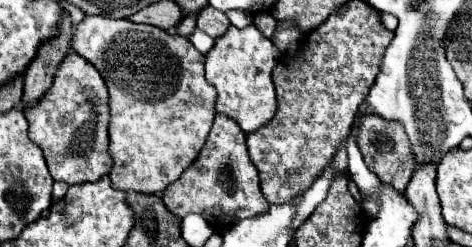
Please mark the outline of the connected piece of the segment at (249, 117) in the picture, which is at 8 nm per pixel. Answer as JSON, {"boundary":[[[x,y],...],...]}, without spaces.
{"boundary":[[[229,26],[227,32],[215,40],[215,46],[205,58],[205,78],[217,88],[215,108],[219,114],[233,118],[247,134],[273,120],[277,112],[277,98],[271,72],[277,66],[281,52],[277,52],[269,38],[265,38],[255,26]]]}

